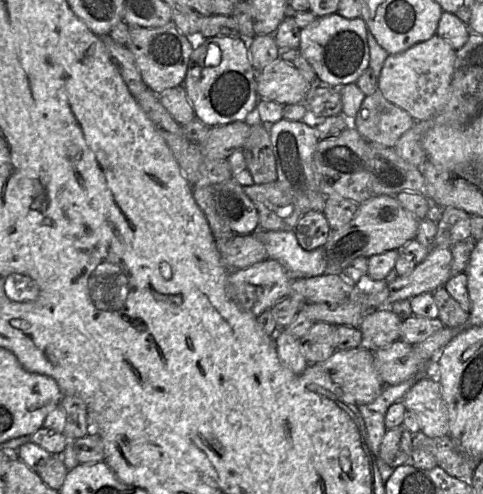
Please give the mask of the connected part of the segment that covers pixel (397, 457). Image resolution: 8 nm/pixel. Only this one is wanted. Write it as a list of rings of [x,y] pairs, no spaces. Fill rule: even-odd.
[[[402,424],[387,430],[380,446],[381,458],[394,468],[409,463],[413,451],[413,436]]]

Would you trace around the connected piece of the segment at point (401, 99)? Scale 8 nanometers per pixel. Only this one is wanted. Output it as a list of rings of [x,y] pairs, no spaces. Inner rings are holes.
[[[434,35],[404,52],[389,55],[377,78],[377,89],[415,121],[430,119],[442,109],[448,99],[455,60],[456,50],[447,41]]]

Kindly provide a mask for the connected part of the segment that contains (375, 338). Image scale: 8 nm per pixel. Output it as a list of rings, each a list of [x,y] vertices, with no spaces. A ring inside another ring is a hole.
[[[390,309],[370,311],[359,326],[363,346],[371,350],[390,346],[400,340],[402,323],[403,321]]]

